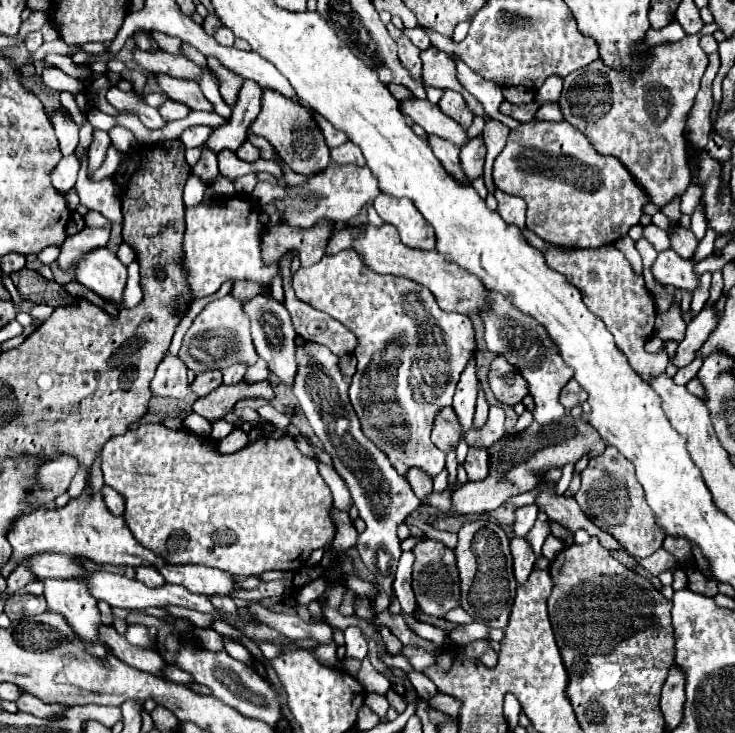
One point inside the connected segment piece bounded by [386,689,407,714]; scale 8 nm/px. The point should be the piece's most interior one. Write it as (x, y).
(395, 700)

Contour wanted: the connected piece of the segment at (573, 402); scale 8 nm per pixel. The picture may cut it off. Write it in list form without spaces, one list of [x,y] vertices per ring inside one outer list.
[[[570,379],[568,383],[566,383],[566,389],[562,391],[562,395],[560,395],[560,403],[566,407],[566,409],[572,409],[572,407],[576,407],[576,405],[582,405],[584,401],[586,401],[586,393],[584,393],[584,389],[574,381],[574,379]]]

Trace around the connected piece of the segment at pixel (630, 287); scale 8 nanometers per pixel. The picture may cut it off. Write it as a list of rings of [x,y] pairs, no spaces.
[[[604,245],[598,249],[572,249],[572,251],[544,251],[546,263],[552,265],[558,273],[566,275],[566,279],[576,285],[582,291],[584,303],[596,313],[608,327],[608,331],[614,335],[618,349],[628,357],[628,363],[634,371],[642,375],[642,379],[650,379],[652,375],[664,373],[668,365],[666,350],[661,349],[657,353],[644,351],[644,343],[654,333],[654,319],[656,319],[656,307],[654,299],[648,293],[644,279],[636,277],[630,263],[626,261],[624,253],[618,251],[614,245]]]

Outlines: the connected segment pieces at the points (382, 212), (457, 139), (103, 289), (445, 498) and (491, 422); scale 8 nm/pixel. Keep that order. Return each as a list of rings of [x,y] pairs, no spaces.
[[[380,193],[374,199],[374,209],[378,215],[394,225],[400,233],[400,239],[408,247],[418,247],[418,249],[434,249],[436,247],[436,237],[432,233],[432,227],[420,217],[420,211],[412,205],[412,201],[400,197],[388,197],[386,193]]]
[[[410,99],[410,101],[400,101],[402,113],[406,113],[412,121],[416,121],[426,133],[438,135],[458,147],[470,141],[468,129],[460,125],[458,121],[452,121],[446,113],[440,111],[438,105],[432,105],[430,101],[420,101],[420,99]]]
[[[108,247],[92,249],[84,261],[76,263],[74,277],[100,297],[120,301],[126,285],[126,265]]]
[[[432,491],[432,493],[426,497],[426,501],[428,501],[428,505],[436,507],[440,513],[454,515],[454,513],[452,513],[452,507],[450,507],[450,491],[442,491],[442,493]]]
[[[492,405],[486,425],[480,431],[470,429],[466,433],[466,441],[468,441],[468,445],[476,445],[478,443],[478,445],[490,447],[496,441],[500,441],[504,437],[504,433],[506,433],[504,431],[504,411],[502,411],[500,405]]]

